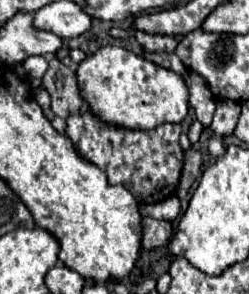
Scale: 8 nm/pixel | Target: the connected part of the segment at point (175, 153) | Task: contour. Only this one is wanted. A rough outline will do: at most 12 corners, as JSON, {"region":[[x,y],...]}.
{"region":[[66,119],[80,157],[138,203],[176,195],[184,165],[178,123],[152,131]]}

